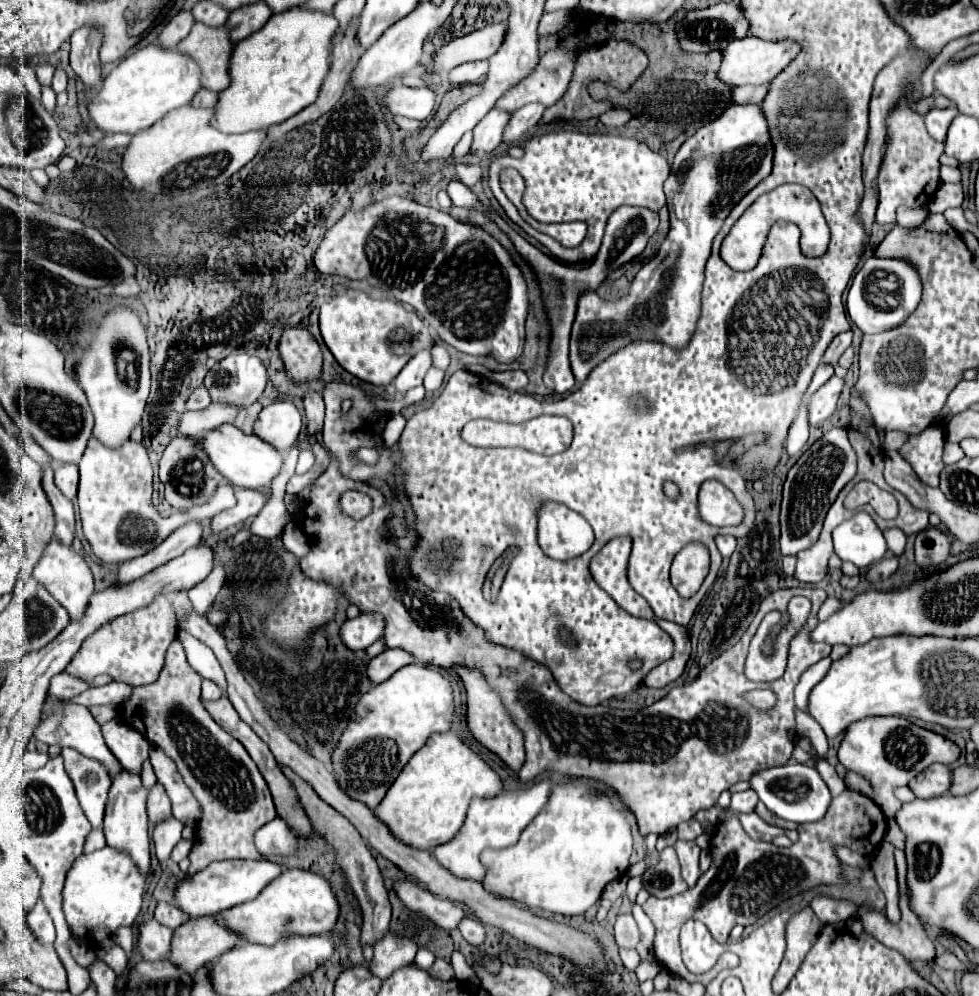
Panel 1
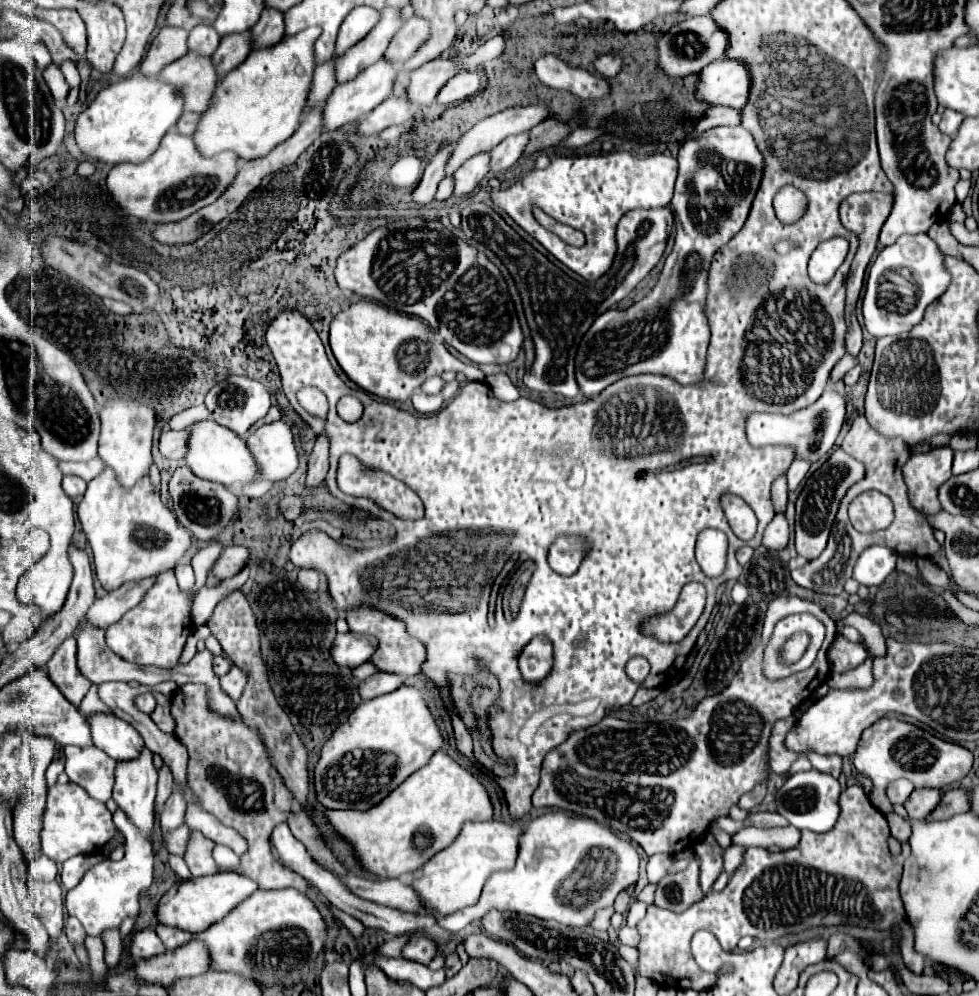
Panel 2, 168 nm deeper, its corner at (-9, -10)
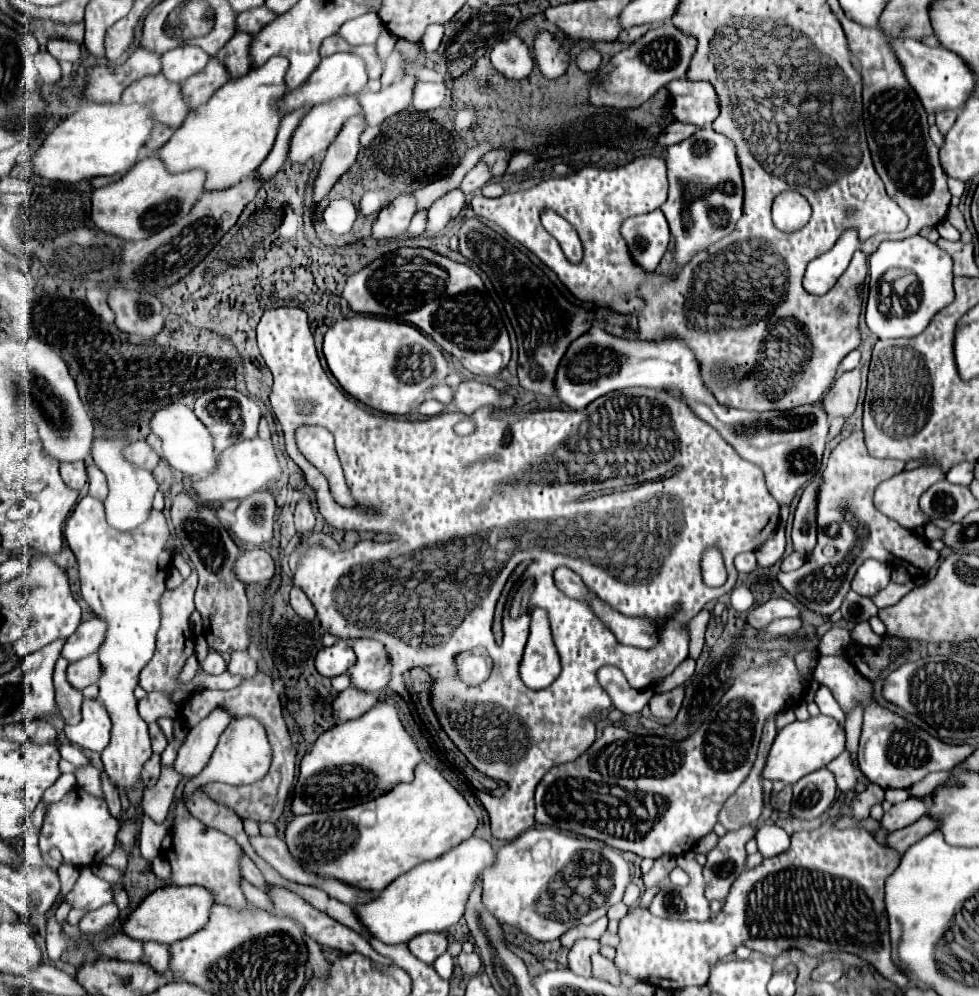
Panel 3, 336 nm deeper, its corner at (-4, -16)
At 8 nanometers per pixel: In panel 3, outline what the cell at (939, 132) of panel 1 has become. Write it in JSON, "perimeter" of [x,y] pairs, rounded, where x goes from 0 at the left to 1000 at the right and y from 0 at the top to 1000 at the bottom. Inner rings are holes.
{"perimeter":[[[967,110],[967,112],[959,112],[959,114],[957,114],[957,129],[959,129],[959,133],[961,133],[963,137],[969,133],[969,129],[971,129],[973,122],[975,122],[975,118],[978,118],[978,112],[975,112],[975,110]]]}

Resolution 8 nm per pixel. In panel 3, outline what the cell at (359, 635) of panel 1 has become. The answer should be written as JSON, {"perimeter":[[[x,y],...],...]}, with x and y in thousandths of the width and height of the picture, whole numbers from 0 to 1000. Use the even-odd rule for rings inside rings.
{"perimeter":[[[346,643],[336,651],[328,651],[322,661],[324,675],[334,681],[352,677],[361,667],[363,667],[363,655],[352,643]]]}

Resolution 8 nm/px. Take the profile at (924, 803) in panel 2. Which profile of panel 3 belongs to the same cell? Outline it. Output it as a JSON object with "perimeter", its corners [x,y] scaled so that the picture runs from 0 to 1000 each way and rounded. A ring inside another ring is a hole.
{"perimeter":[[[931,799],[928,803],[918,805],[918,807],[914,807],[908,815],[904,815],[900,827],[902,827],[904,833],[914,835],[914,833],[918,833],[918,831],[924,831],[924,829],[937,825],[943,817],[947,817],[945,805]]]}

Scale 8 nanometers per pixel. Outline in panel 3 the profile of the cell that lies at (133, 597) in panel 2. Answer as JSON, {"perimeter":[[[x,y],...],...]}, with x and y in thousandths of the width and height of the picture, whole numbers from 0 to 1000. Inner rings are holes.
{"perimeter":[[[99,618],[85,622],[81,631],[68,641],[62,655],[64,661],[68,661],[70,665],[77,665],[99,655],[101,647],[105,647],[107,637],[109,637],[109,627],[105,627],[105,622],[101,622]]]}

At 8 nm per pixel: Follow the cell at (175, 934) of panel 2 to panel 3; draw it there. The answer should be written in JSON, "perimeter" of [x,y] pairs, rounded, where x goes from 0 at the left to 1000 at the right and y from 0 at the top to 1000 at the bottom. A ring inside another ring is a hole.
{"perimeter":[[[148,946],[148,960],[146,966],[160,974],[160,976],[171,976],[173,972],[173,964],[175,964],[175,956],[171,948],[162,948],[162,946]]]}

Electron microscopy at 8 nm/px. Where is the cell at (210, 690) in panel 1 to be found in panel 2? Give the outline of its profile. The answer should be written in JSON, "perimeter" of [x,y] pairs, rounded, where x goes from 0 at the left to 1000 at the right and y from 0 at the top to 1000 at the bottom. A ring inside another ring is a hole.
{"perimeter":[[[237,669],[235,675],[225,681],[227,693],[229,693],[239,705],[247,699],[247,693],[249,693],[251,685],[253,685],[253,677],[251,677],[247,671],[243,671],[243,669]]]}

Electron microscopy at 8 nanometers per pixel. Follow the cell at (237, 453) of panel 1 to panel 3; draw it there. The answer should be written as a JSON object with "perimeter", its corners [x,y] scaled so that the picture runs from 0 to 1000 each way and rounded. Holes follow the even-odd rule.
{"perimeter":[[[175,406],[158,414],[154,422],[154,434],[158,434],[166,442],[166,460],[183,474],[191,476],[193,480],[207,480],[218,474],[222,466],[222,454],[218,450],[218,438],[211,434],[209,426],[199,418],[199,414],[187,406]]]}

